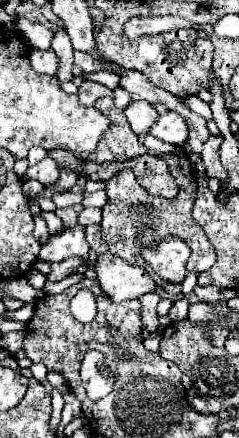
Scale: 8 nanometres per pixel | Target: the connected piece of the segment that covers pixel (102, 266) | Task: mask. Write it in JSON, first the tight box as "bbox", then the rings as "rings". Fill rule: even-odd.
{"bbox":[94,252,156,302],"rings":[[[110,252],[96,258],[94,270],[102,290],[110,296],[112,302],[140,298],[142,294],[156,290],[154,280],[144,268],[132,266]]]}

